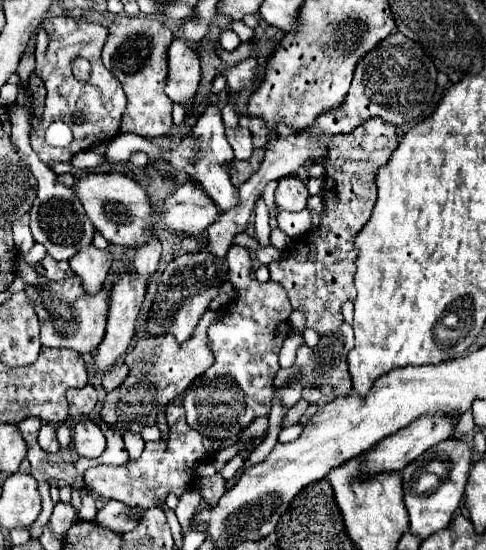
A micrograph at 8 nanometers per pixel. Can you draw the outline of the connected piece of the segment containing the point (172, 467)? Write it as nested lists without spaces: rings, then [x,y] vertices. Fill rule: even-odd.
[[[182,395],[176,397],[172,403],[168,403],[165,411],[170,435],[168,441],[156,441],[146,443],[144,451],[138,459],[128,459],[126,465],[110,467],[110,465],[98,465],[84,473],[86,485],[100,497],[122,501],[128,507],[156,507],[160,501],[166,499],[168,493],[174,493],[180,497],[184,491],[194,487],[196,481],[196,465],[206,463],[208,457],[218,447],[218,439],[210,439],[202,435],[200,431],[188,427],[184,419],[184,407],[182,407]]]

